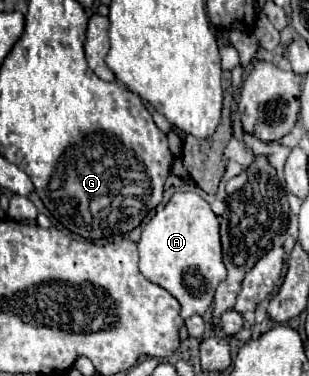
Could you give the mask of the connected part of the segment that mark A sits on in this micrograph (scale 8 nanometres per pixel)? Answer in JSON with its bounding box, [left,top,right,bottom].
[139,192,225,316]

